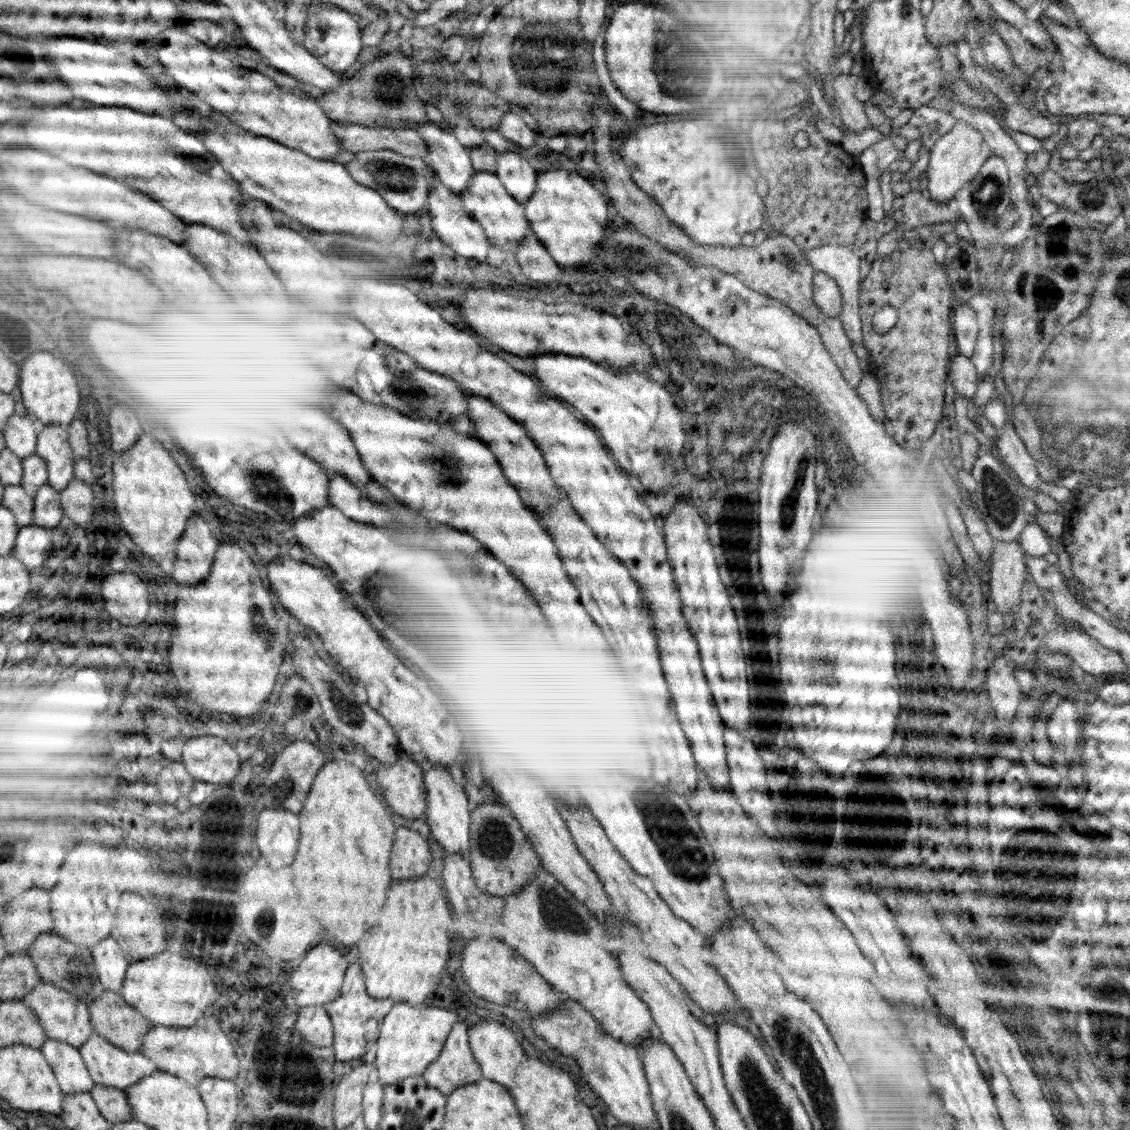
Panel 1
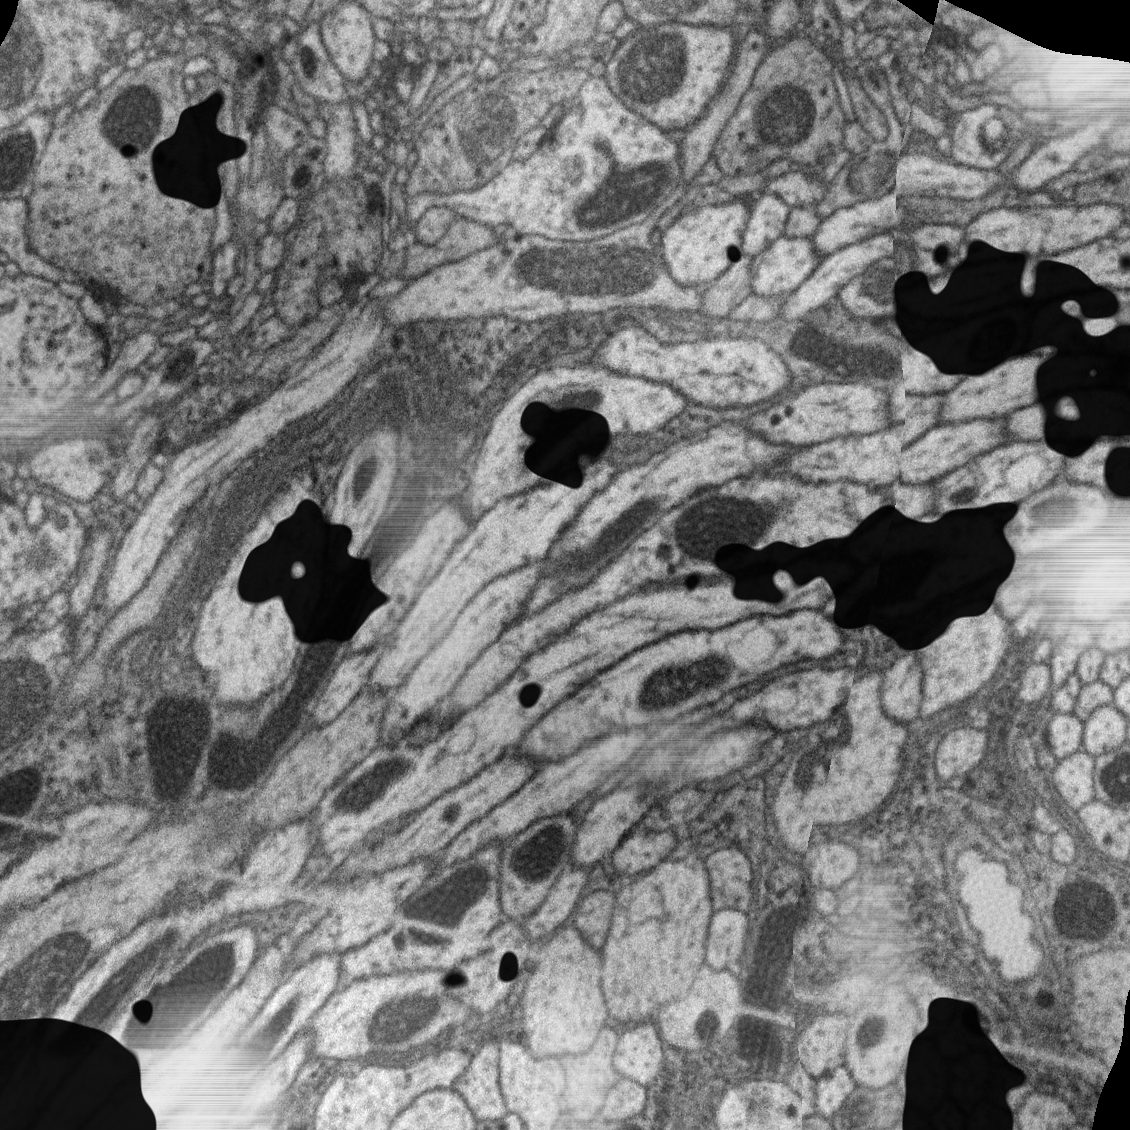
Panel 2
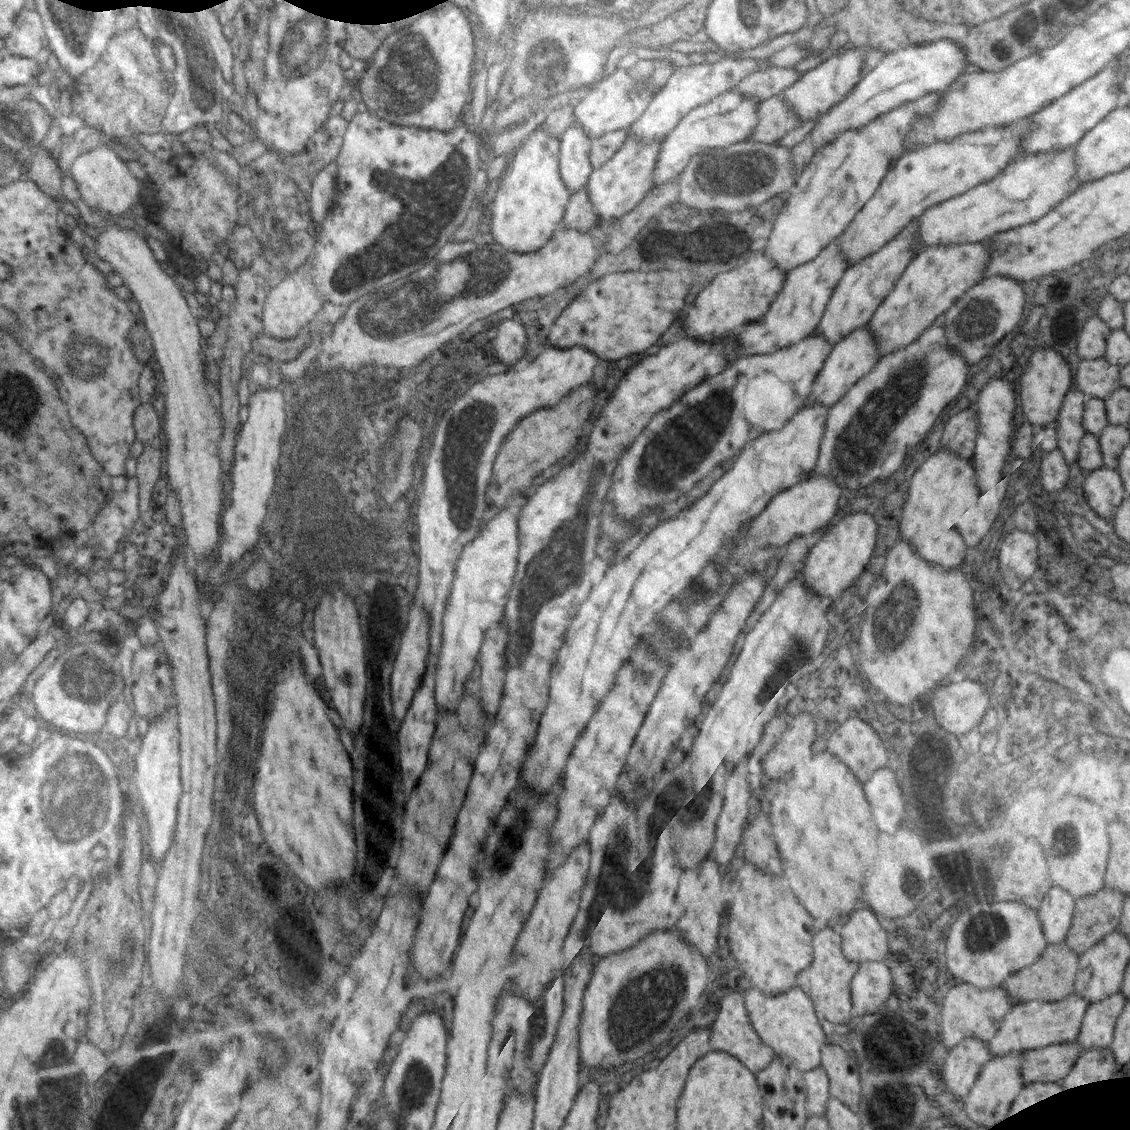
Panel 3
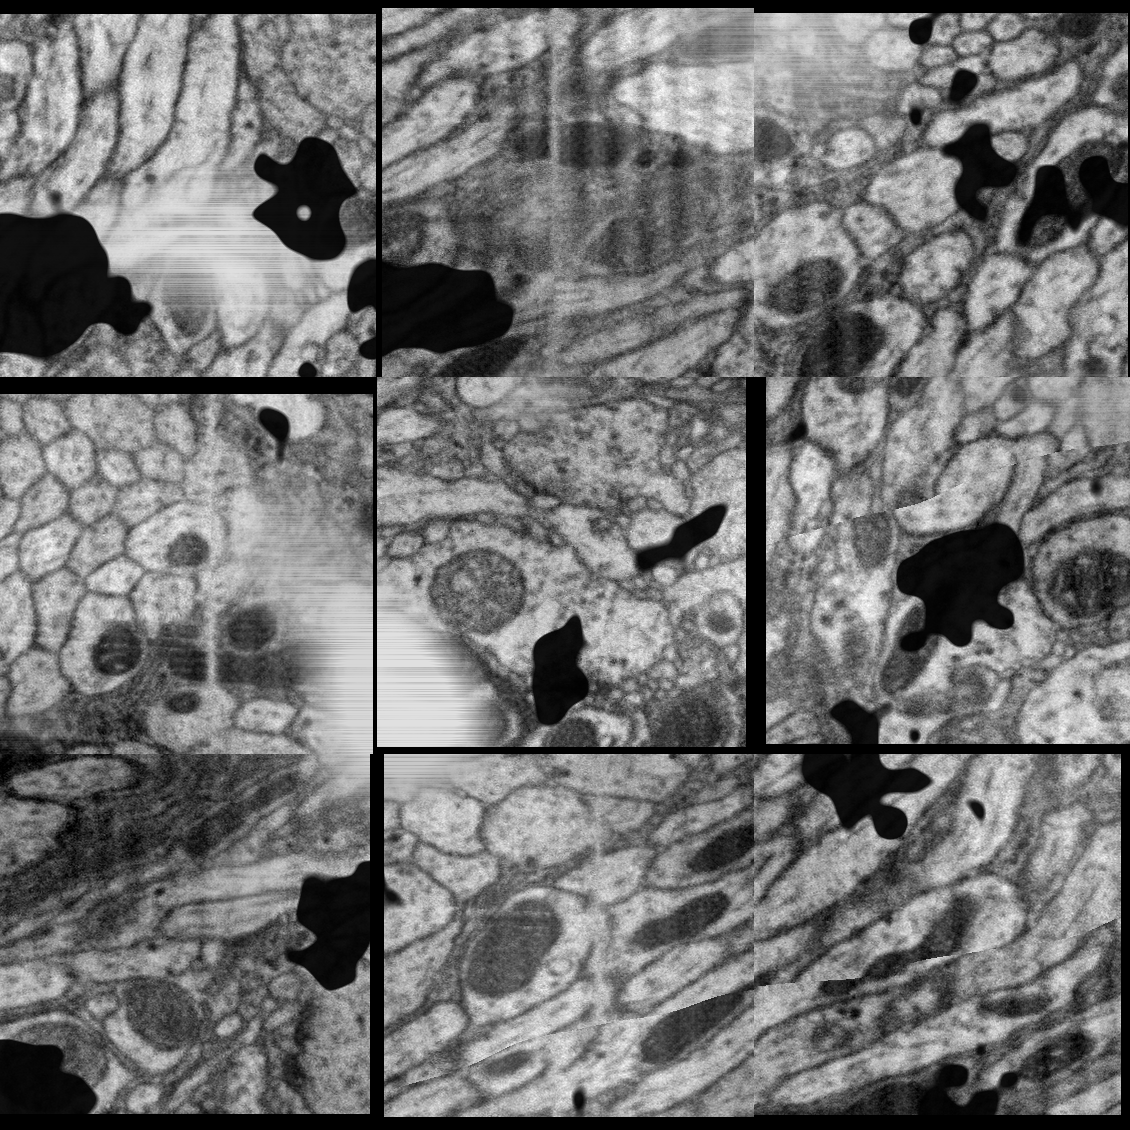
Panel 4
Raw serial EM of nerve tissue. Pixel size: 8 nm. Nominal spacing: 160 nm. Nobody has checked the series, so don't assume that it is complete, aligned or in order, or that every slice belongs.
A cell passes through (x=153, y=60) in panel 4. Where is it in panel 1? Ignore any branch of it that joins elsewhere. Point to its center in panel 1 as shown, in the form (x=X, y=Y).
(x=246, y=279)

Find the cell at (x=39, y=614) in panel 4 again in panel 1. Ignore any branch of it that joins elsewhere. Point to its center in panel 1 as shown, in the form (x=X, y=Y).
(x=111, y=1020)

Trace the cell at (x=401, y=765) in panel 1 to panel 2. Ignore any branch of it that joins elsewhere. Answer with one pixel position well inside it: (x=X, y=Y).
(x=640, y=850)

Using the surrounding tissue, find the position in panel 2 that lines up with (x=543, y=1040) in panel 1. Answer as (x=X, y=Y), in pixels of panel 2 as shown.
(x=407, y=1029)

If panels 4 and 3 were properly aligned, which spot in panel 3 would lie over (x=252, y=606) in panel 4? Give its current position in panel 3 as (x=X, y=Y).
(x=990, y=794)

